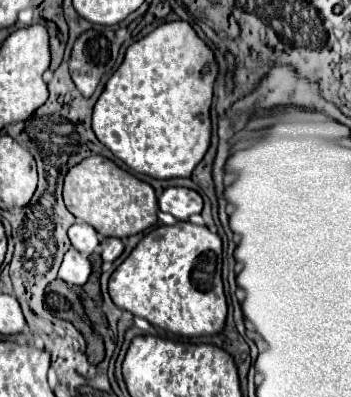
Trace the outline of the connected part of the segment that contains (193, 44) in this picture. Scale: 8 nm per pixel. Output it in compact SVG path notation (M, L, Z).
M185 21L163 23L127 49L123 63L107 79L103 93L99 95L93 107L91 129L97 135L97 139L135 173L149 175L155 179L189 177L209 147L211 139L209 107L217 73L219 67L213 59L211 49L197 37L189 23Z

